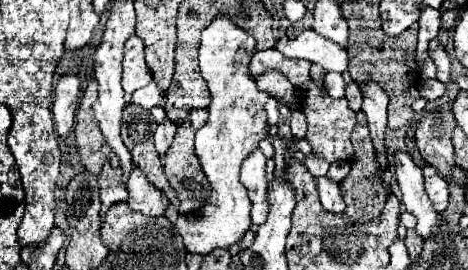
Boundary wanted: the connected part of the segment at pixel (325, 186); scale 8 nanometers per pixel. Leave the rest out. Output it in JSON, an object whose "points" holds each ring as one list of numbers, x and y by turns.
{"points":[[321,176,315,180,317,182,317,192,319,192,319,200,323,204,325,210,329,212,343,212,345,210,345,202,343,202,343,194,339,188,339,182,329,180,327,176]]}

